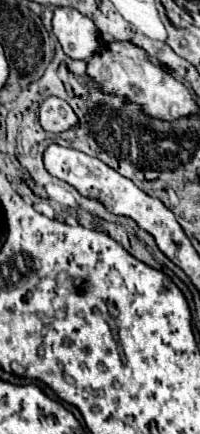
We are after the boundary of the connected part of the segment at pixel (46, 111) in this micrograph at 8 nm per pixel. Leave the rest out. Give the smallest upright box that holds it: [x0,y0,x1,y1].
[40,98,78,134]

